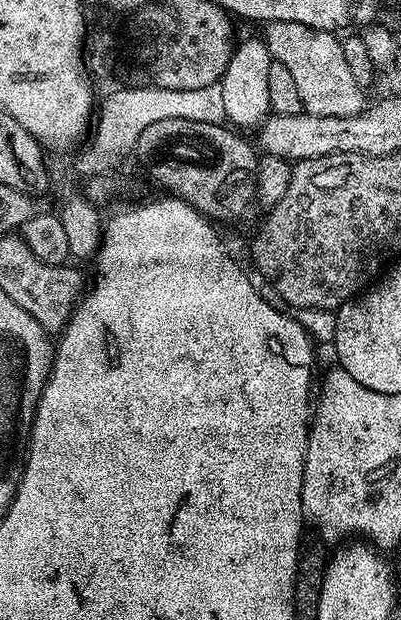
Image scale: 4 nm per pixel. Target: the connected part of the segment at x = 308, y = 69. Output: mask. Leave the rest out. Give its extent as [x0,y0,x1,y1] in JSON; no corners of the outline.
[264,21,366,117]

